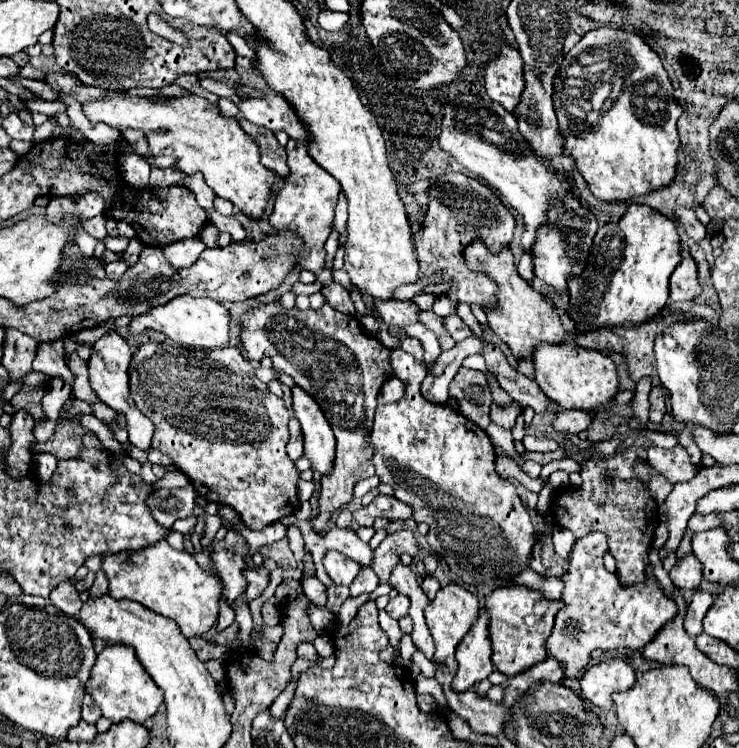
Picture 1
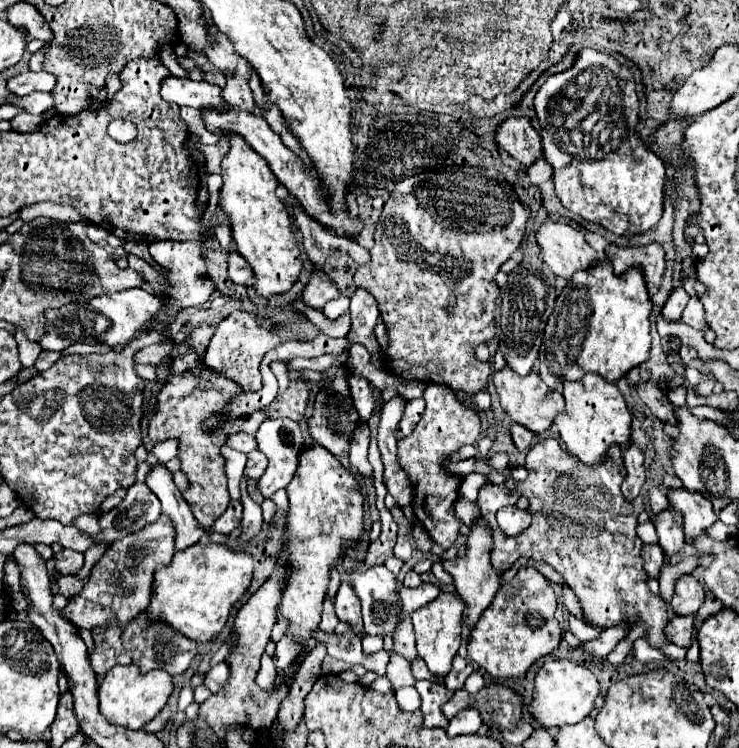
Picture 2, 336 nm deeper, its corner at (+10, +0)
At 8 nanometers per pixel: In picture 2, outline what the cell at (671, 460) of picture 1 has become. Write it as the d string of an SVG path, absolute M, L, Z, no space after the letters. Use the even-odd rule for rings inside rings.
M668 489L668 499L678 511L684 513L684 533L688 541L704 535L706 529L718 519L712 503L704 497L698 497L698 493L690 493L686 489Z

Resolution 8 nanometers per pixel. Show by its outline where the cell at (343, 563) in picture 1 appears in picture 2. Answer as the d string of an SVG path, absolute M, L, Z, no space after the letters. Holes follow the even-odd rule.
M342 583L334 601L336 607L336 615L340 621L350 625L350 633L354 633L356 637L364 637L364 629L362 629L362 613L360 613L360 601L354 593L354 589L348 583Z

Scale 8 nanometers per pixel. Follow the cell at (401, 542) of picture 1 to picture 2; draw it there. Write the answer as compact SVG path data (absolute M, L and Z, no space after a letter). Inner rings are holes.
M380 537L380 539L376 539L376 541L370 543L364 563L366 563L368 567L372 567L372 565L382 565L388 557L394 555L392 549L394 549L394 541L392 541L392 539L382 539L382 537Z

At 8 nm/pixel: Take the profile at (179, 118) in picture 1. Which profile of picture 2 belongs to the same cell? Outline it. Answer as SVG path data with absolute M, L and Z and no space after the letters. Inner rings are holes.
M228 133L230 151L222 159L222 207L230 217L232 237L238 253L250 263L254 273L254 289L260 297L286 293L300 277L302 259L298 239L292 233L286 205L276 197L278 179L270 171L264 157L260 157L244 139Z

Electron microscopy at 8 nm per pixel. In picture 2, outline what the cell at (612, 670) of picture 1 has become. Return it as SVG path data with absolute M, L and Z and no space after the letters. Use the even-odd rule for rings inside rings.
M546 659L534 679L534 693L532 693L532 701L528 703L528 713L544 729L574 725L590 715L594 699L598 697L598 691L600 691L600 685L590 669L576 665L572 661Z

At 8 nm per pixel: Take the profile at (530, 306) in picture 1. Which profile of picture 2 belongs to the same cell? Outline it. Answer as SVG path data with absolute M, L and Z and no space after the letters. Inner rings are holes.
M504 367L502 371L492 375L492 381L494 381L496 391L500 395L502 409L508 413L508 417L514 423L526 427L528 431L532 431L536 435L542 435L544 431L548 431L552 427L556 415L564 411L564 397L558 391L546 389L542 379L538 379L538 373L534 373L534 371L526 377L520 377L516 373L510 373L510 369Z

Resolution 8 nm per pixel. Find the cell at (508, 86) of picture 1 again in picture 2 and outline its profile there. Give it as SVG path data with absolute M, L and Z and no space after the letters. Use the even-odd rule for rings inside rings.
M510 117L496 131L496 143L510 157L520 161L524 167L536 163L542 157L540 135L526 117Z

